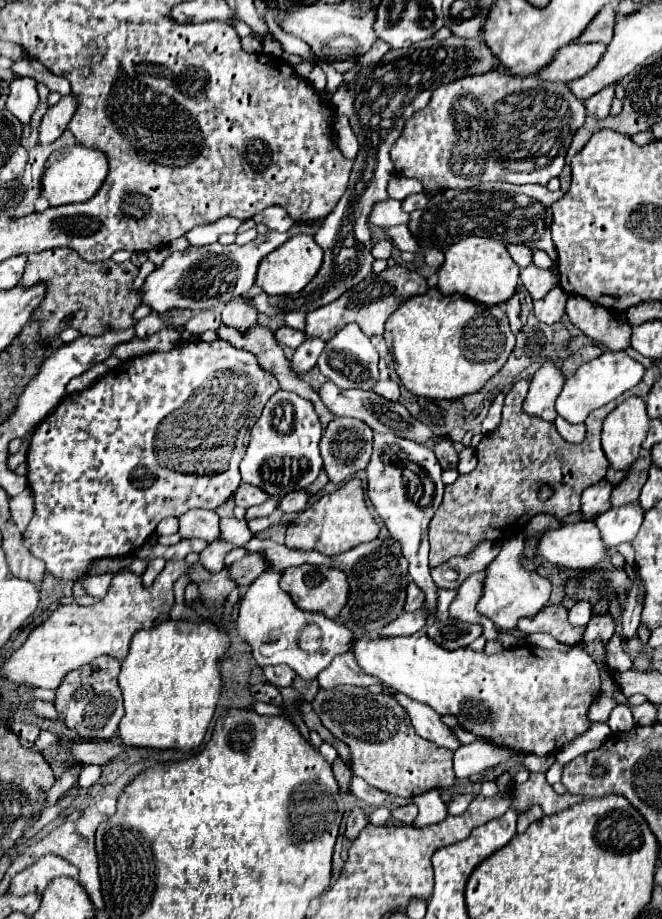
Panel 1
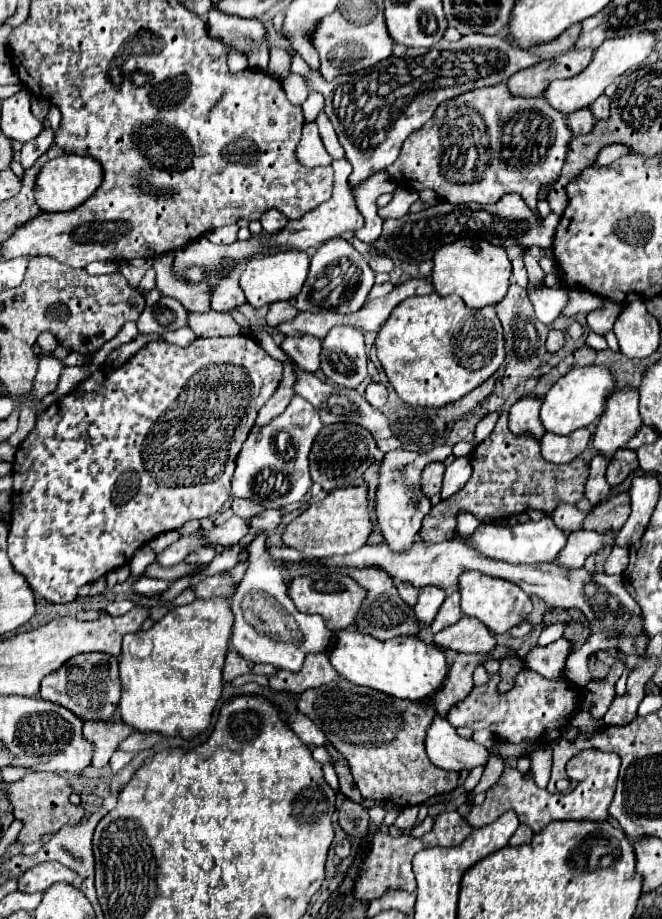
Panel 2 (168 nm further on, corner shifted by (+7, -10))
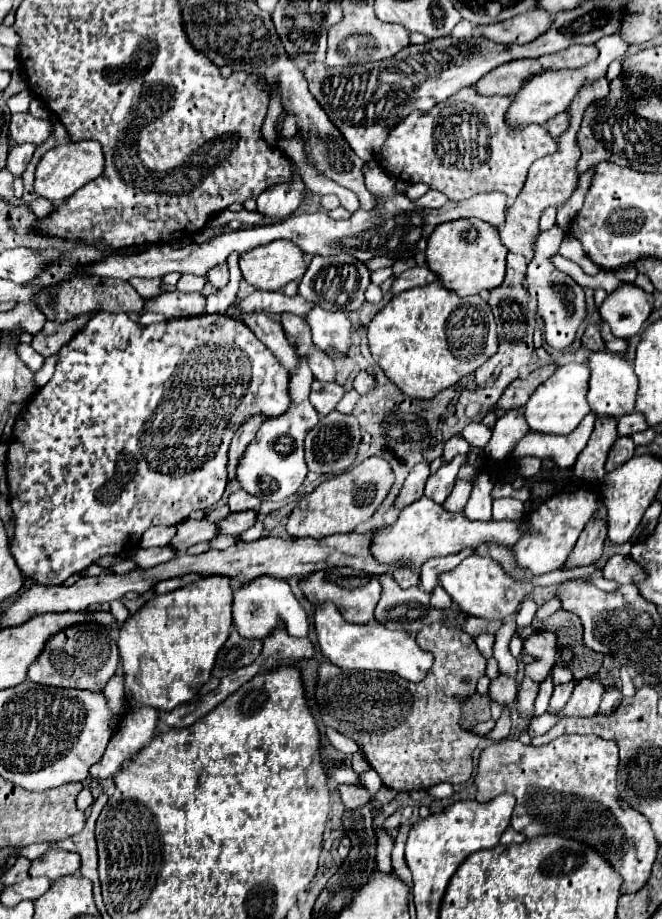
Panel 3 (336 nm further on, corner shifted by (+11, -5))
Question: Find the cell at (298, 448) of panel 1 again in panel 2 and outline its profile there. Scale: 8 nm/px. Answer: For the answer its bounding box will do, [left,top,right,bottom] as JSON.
[231,396,323,510]

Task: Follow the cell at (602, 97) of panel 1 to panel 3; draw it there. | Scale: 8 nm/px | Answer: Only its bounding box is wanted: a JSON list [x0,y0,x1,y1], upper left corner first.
[545,113,569,137]

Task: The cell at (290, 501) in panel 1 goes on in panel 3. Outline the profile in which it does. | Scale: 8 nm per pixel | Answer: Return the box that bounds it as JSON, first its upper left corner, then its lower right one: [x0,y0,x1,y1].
[217,511,255,535]

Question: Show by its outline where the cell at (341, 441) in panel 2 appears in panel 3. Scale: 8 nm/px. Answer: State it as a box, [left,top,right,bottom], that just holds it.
[305,411,361,475]

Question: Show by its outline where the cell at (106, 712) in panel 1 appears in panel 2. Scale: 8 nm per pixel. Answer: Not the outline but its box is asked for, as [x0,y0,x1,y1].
[41,654,121,722]

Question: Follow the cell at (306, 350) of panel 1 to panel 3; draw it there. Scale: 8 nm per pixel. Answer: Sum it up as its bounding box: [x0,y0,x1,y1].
[227,415,265,481]

